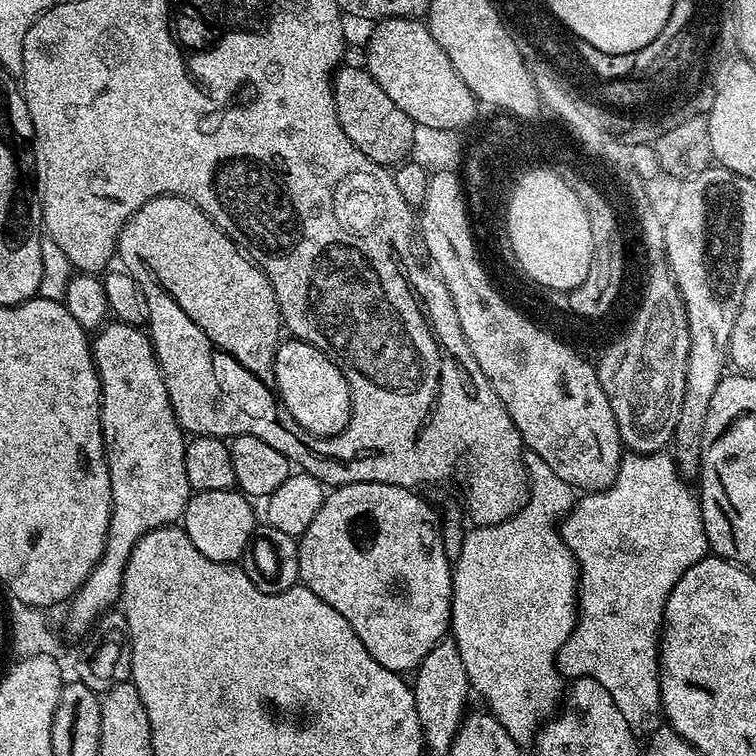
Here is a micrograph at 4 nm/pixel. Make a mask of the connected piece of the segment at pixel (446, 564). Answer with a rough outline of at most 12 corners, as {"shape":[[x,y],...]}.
{"shape":[[342,484],[299,583],[408,674],[449,635],[453,565],[413,489]]}

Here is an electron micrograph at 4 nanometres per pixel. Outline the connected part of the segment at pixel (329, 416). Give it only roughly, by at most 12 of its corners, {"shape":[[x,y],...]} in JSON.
{"shape":[[314,345],[276,349],[274,391],[309,437],[350,422],[350,386]]}

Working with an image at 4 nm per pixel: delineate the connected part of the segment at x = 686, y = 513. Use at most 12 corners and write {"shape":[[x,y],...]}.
{"shape":[[667,451],[559,525],[578,565],[564,678],[662,720],[664,607],[709,555]]}

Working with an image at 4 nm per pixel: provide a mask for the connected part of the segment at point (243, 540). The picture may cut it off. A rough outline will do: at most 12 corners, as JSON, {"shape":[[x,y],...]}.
{"shape":[[236,490],[188,498],[182,527],[206,558],[239,561],[257,531]]}

